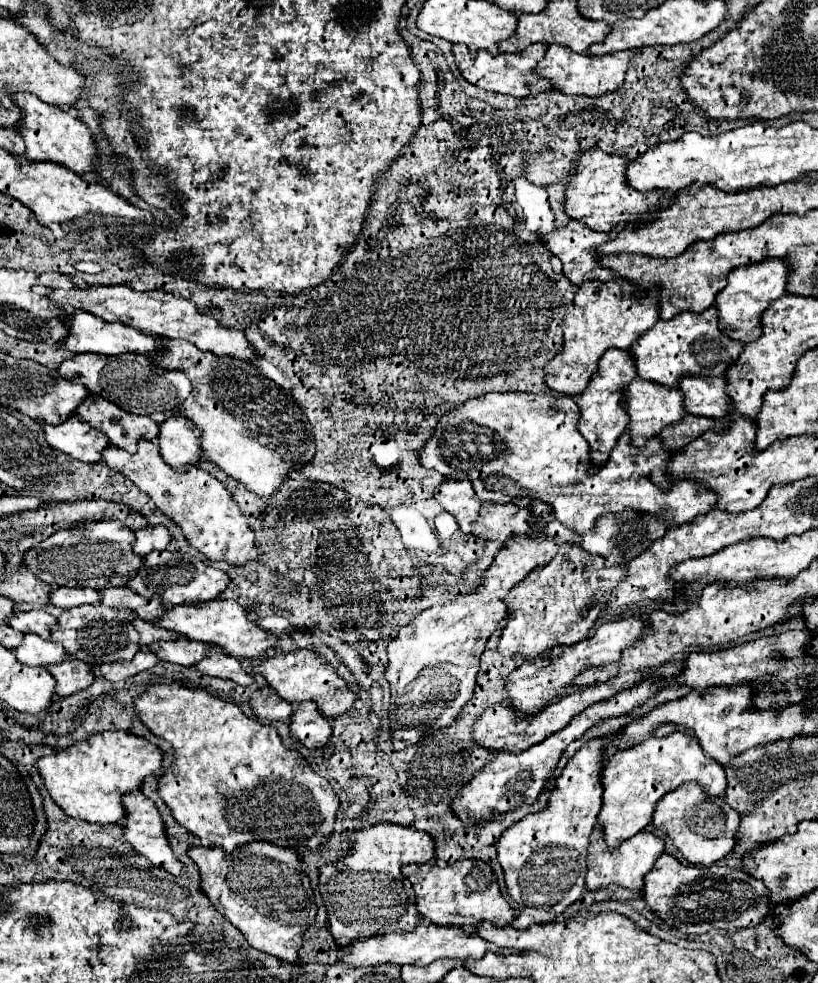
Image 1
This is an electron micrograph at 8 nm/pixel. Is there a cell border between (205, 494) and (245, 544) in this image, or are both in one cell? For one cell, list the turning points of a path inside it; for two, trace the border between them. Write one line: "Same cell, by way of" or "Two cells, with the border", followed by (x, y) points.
Same cell, by way of (227, 522), (238, 535)

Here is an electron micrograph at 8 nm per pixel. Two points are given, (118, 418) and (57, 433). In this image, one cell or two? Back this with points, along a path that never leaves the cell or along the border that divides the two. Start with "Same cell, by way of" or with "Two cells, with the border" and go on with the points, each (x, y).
Two cells, with the border (75, 415), (79, 420), (88, 422), (99, 432), (106, 434), (110, 440), (110, 445)

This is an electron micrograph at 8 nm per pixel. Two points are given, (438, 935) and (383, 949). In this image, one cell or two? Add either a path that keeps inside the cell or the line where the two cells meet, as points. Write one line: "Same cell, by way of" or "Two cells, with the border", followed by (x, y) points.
Same cell, by way of (410, 953)

